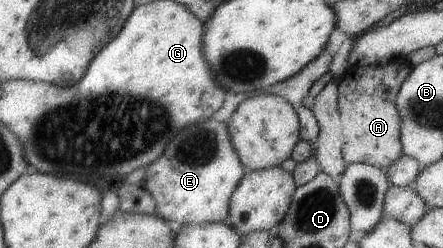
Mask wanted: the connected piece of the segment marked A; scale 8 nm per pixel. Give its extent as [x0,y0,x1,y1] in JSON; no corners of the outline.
[338,58,412,170]

